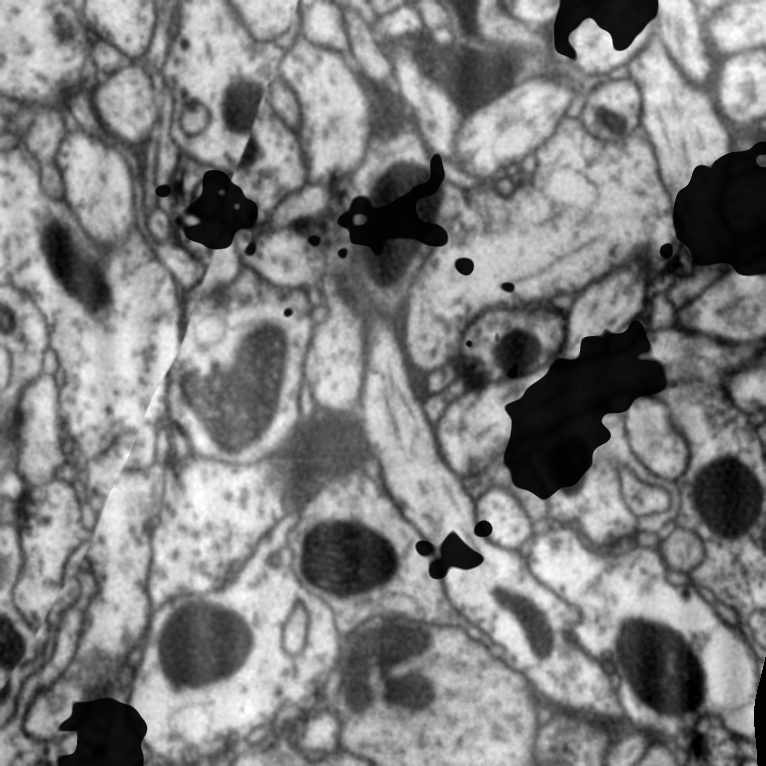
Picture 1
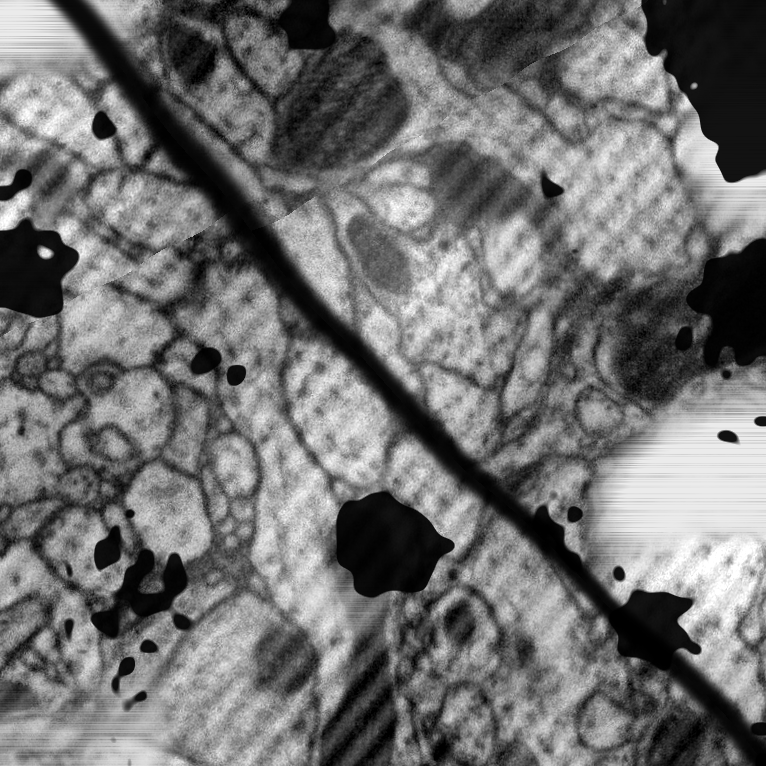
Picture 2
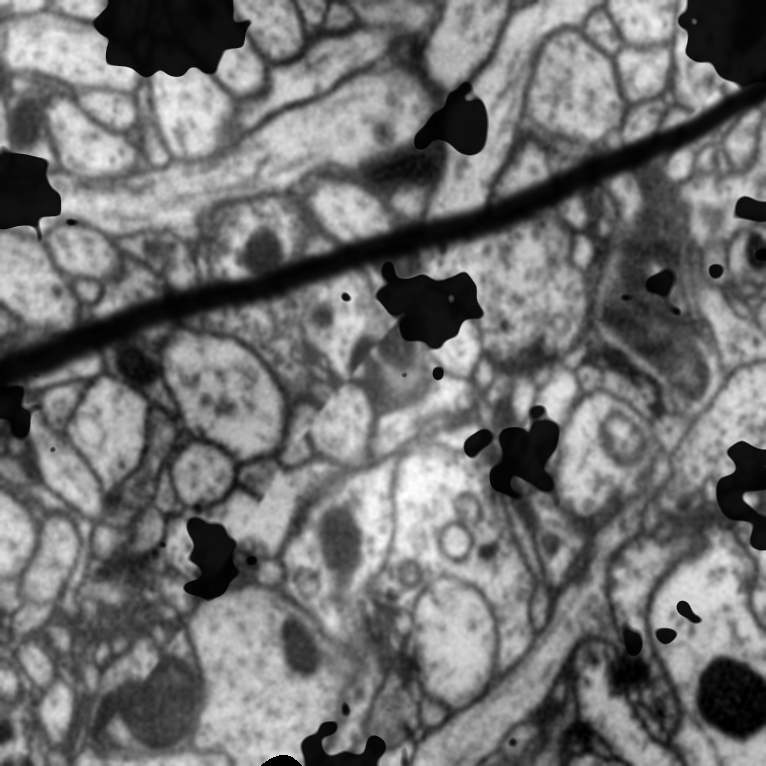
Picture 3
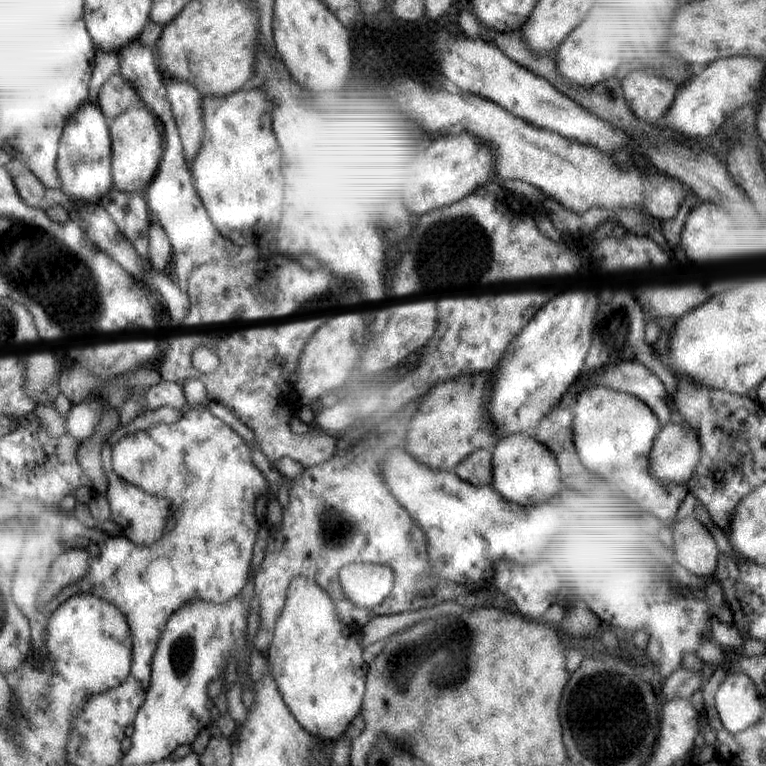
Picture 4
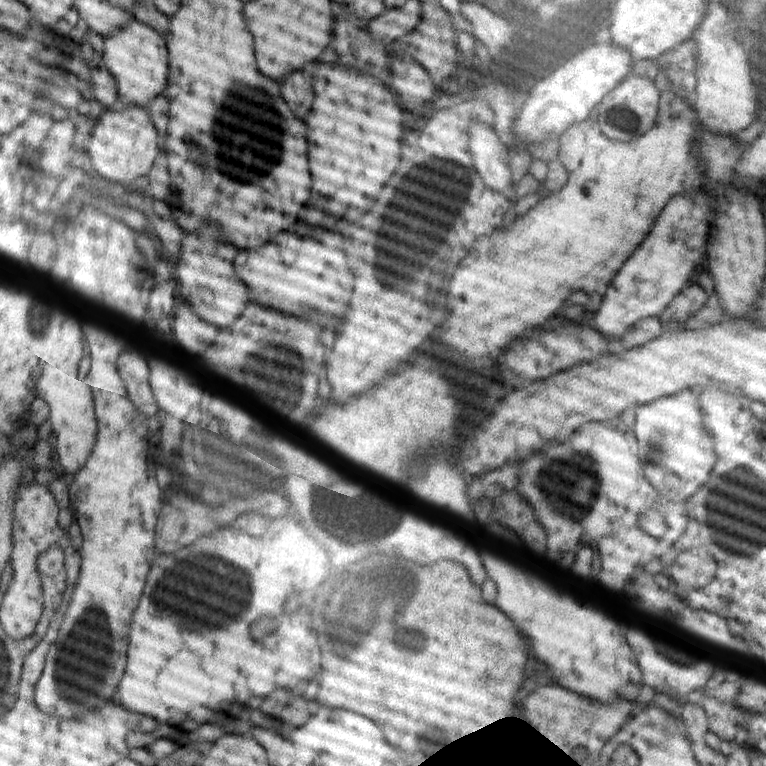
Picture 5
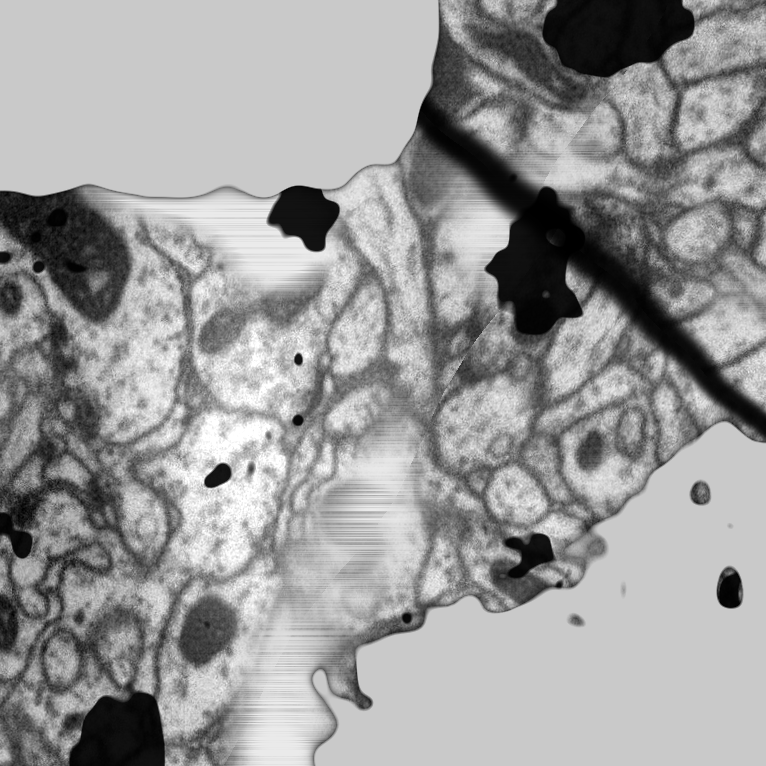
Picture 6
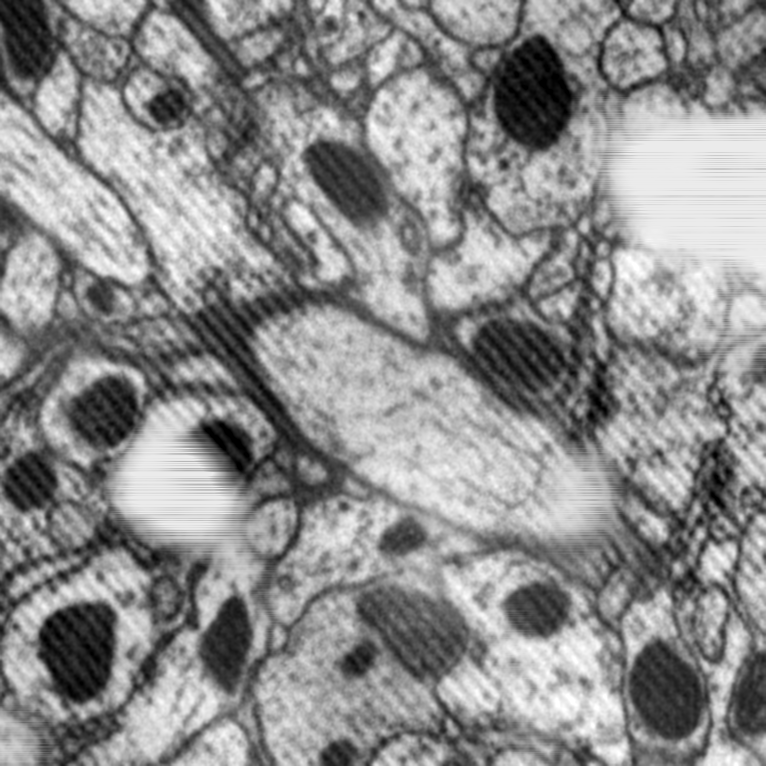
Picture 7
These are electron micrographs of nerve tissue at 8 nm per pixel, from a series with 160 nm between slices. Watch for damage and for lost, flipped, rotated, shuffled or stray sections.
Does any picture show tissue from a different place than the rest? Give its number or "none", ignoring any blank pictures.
none

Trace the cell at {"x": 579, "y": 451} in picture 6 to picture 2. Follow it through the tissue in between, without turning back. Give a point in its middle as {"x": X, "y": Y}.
{"x": 140, "y": 401}

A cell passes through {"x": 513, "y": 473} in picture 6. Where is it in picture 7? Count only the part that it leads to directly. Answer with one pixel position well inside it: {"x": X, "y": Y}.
{"x": 270, "y": 527}

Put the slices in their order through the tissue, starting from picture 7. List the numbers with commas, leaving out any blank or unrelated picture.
7, 5, 1, 6, 4, 3, 2

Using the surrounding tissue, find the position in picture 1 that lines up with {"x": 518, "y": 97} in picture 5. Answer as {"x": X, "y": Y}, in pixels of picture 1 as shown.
{"x": 494, "y": 100}

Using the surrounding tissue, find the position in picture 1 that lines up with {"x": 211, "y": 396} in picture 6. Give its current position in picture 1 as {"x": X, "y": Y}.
{"x": 188, "y": 435}

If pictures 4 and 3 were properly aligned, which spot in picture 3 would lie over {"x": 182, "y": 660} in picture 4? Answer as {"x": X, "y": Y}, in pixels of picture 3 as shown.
{"x": 592, "y": 646}

